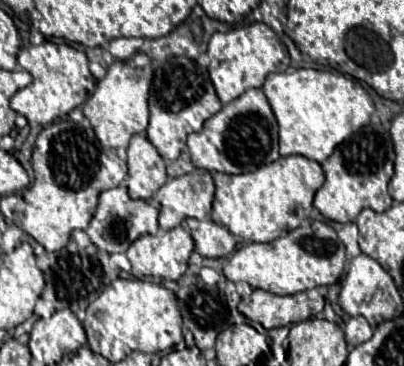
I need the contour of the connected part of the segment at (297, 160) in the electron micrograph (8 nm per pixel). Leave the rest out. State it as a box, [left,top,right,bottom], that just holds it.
[211,155,325,243]

